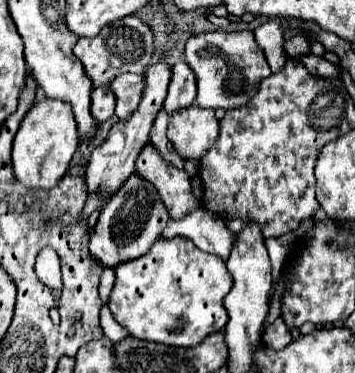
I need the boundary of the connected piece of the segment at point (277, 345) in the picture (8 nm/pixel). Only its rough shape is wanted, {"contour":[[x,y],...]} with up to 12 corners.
{"contour":[[278,317],[264,331],[270,349],[282,349],[290,343],[290,329]]}

